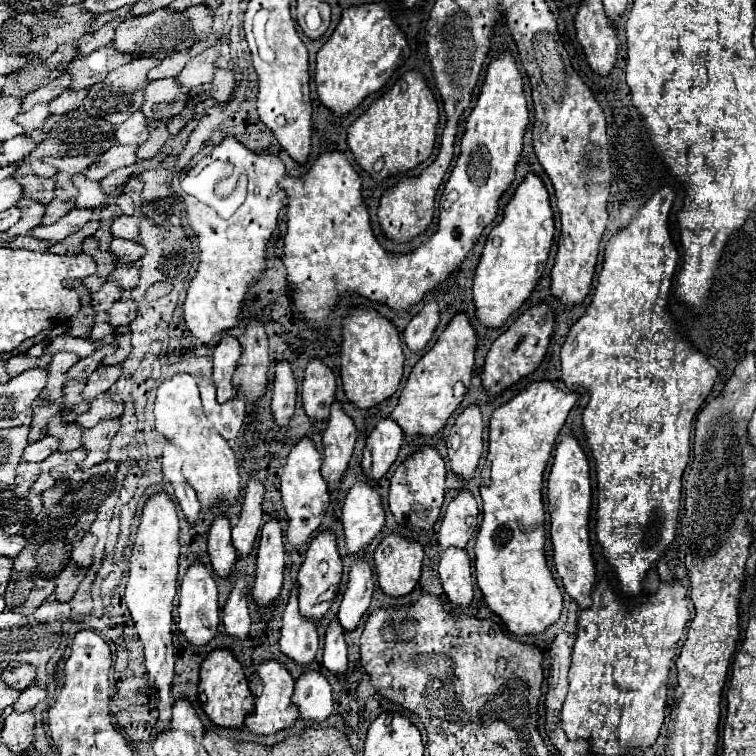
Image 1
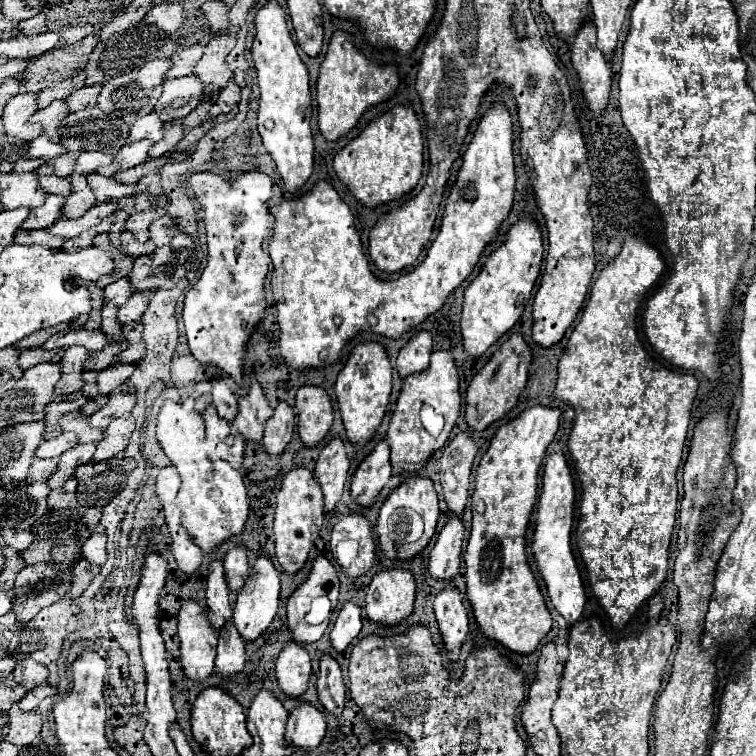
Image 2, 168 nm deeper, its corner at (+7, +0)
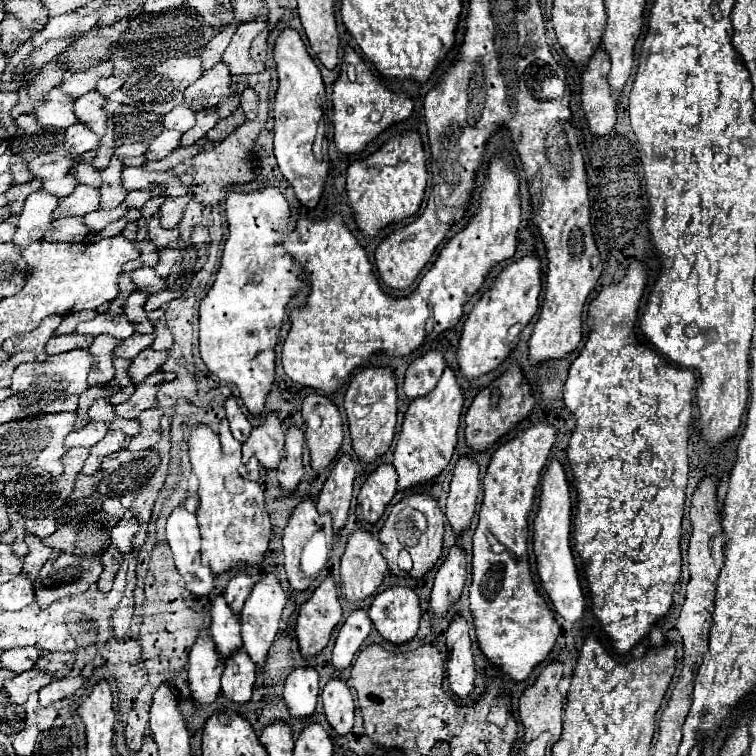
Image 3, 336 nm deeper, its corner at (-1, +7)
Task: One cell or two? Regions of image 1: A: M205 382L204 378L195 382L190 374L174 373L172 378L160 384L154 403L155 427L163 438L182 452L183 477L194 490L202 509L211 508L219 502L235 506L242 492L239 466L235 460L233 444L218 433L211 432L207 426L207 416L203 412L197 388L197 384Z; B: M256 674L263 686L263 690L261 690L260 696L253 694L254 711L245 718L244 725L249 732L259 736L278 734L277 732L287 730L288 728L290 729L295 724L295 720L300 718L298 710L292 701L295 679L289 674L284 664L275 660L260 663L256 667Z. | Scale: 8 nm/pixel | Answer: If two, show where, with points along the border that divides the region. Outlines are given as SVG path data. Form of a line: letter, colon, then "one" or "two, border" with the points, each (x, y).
A: one
B: one

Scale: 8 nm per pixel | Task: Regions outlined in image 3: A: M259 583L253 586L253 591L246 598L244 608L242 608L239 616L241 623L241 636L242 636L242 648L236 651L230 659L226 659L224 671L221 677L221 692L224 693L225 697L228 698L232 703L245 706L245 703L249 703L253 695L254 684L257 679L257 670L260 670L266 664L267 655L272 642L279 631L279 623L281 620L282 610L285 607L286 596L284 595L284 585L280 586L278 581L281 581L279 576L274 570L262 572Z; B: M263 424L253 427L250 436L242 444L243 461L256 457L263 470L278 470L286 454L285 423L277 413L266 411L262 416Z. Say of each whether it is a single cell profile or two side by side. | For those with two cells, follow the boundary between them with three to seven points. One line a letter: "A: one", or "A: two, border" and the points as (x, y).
A: two, border (241, 649), (250, 659), (257, 669)
B: one

